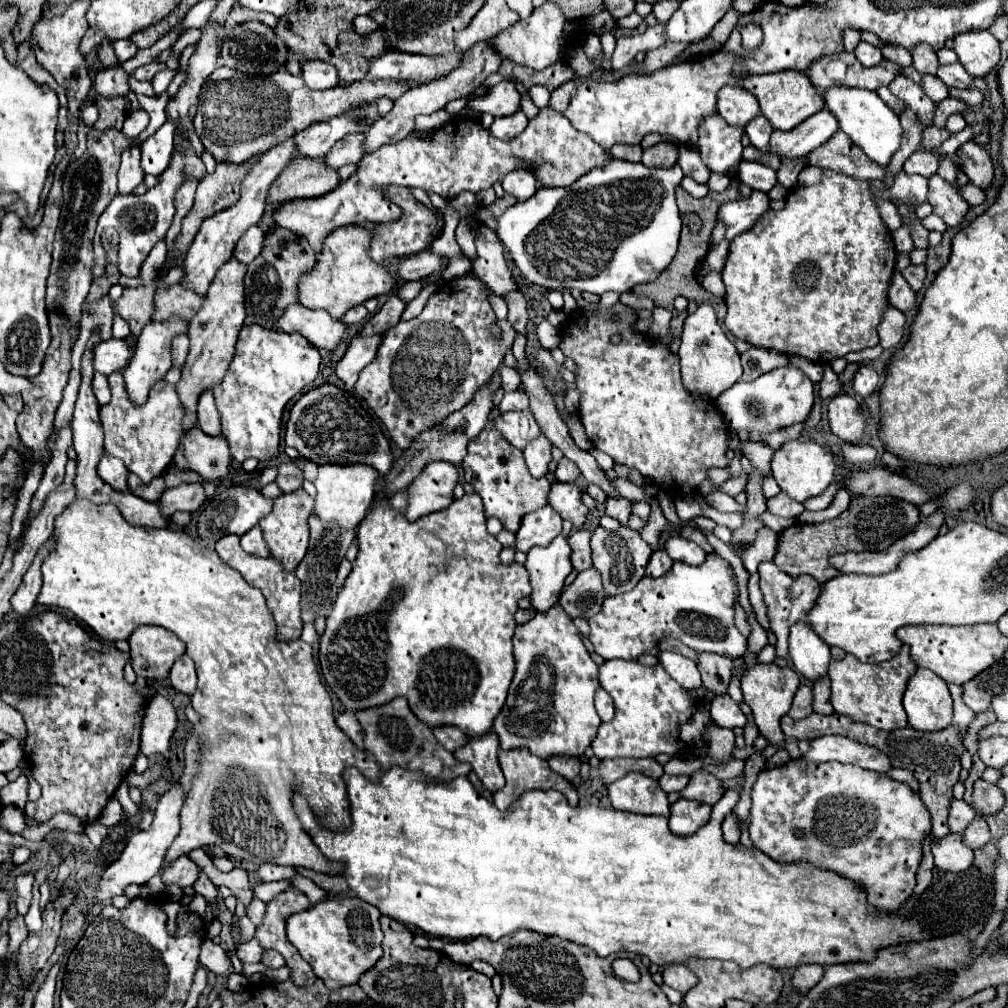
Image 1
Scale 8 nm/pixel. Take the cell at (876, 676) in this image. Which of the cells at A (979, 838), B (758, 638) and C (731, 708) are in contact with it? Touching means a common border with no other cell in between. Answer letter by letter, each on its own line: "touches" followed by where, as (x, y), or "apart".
A: apart
B: apart
C: apart

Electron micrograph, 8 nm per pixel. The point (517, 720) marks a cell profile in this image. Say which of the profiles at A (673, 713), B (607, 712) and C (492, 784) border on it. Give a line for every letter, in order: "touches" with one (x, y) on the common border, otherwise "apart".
A: touches (596, 733)
B: touches (595, 707)
C: touches (498, 740)

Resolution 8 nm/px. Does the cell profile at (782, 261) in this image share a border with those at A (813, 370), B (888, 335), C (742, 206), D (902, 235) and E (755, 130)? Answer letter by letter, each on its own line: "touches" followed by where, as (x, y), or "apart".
A: touches (806, 358)
B: touches (880, 323)
C: touches (750, 227)
D: touches (893, 243)
E: apart

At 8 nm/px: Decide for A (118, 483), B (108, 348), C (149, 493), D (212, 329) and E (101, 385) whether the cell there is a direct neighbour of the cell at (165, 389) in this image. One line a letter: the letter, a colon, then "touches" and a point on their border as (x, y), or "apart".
A: touches (119, 459)
B: touches (116, 371)
C: touches (141, 479)
D: touches (182, 406)
E: touches (110, 392)

